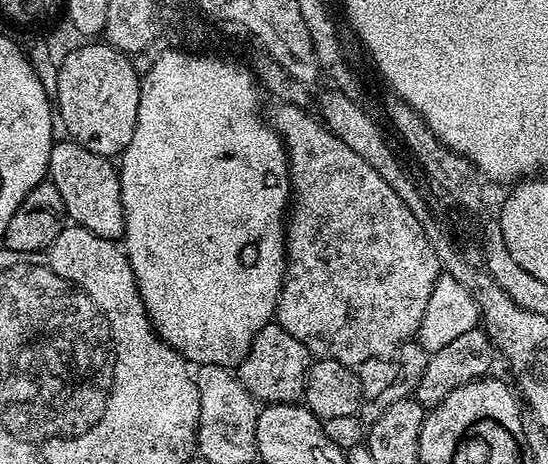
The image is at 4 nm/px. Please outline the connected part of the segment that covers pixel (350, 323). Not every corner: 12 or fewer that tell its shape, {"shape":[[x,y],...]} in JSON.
{"shape":[[316,114],[271,126],[293,194],[275,322],[356,369],[443,273],[399,193]]}

